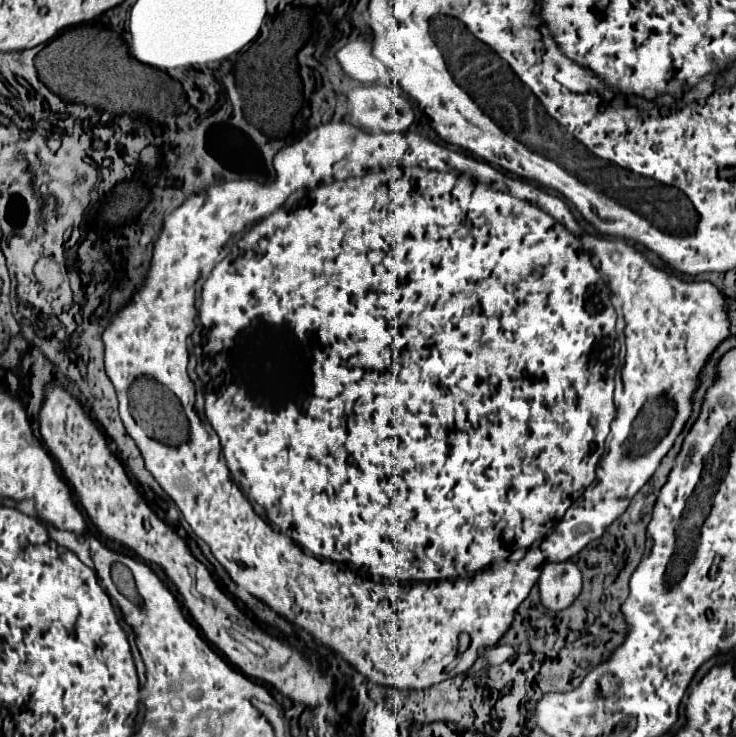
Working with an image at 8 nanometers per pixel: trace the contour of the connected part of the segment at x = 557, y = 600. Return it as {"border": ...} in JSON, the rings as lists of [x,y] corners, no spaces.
{"border":[[[552,562],[542,568],[540,598],[550,610],[568,608],[582,590],[582,572],[574,562]]]}

